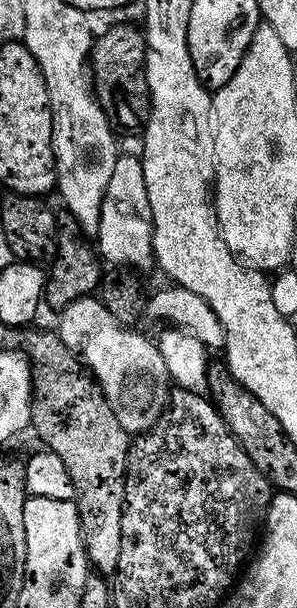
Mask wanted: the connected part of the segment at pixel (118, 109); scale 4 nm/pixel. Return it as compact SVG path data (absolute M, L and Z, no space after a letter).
M112 25L108 30L105 31L104 34L97 36L92 43L92 51L90 54L90 76L92 79L92 92L96 94L96 100L99 101L100 106L104 109L104 114L108 116L109 123L112 124L113 130L121 131L120 129L125 129L126 132L132 133L139 130L141 127L148 124L148 110L150 108L150 94L148 92L148 84L146 83L146 79L144 78L144 74L142 72L144 67L144 35L143 32L139 28L136 29L132 25Z

